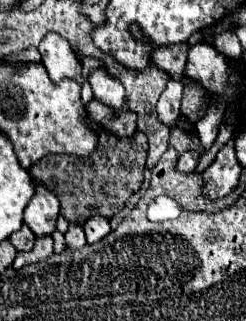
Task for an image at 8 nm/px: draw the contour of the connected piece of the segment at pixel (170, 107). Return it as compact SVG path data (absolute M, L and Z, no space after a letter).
M169 79L155 105L159 121L165 123L167 127L175 127L175 119L179 117L181 97L183 97L183 85L179 85L179 81L175 79Z

